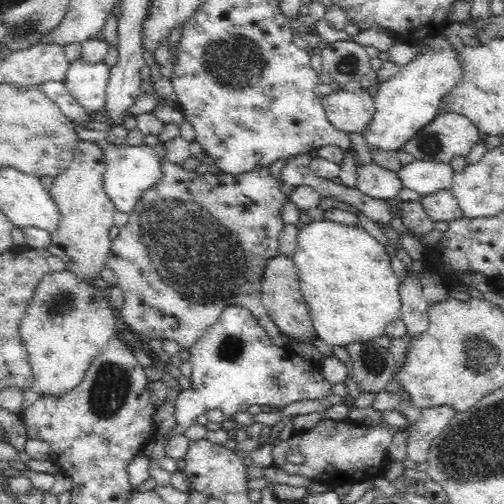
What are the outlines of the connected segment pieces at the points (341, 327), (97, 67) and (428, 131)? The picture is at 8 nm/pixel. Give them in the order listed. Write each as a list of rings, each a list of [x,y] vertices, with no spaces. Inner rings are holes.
[[[324,219],[311,220],[298,228],[297,245],[290,253],[299,278],[299,289],[319,338],[330,346],[346,346],[384,335],[385,328],[400,318],[402,308],[399,281],[390,265],[391,251],[360,225],[350,226]]]
[[[82,58],[76,59],[69,63],[62,82],[81,106],[88,112],[95,112],[106,103],[110,69],[103,62],[90,64]]]
[[[439,111],[434,120],[421,128],[402,149],[411,154],[414,160],[450,162],[454,156],[466,157],[481,139],[484,136],[466,115]]]

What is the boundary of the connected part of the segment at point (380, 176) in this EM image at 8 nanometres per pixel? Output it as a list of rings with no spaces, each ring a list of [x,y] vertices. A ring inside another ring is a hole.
[[[374,162],[358,167],[355,187],[364,194],[381,201],[395,200],[404,188],[396,172]]]

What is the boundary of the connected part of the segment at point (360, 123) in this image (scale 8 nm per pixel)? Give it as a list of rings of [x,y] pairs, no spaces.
[[[368,90],[354,92],[331,92],[321,98],[327,119],[338,129],[349,132],[360,132],[366,122],[372,118],[375,110],[374,98]]]

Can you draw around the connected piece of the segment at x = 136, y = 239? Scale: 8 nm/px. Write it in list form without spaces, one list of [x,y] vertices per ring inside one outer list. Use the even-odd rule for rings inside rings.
[[[163,161],[162,170],[162,178],[142,195],[142,198],[136,203],[134,210],[129,214],[128,224],[120,228],[118,237],[111,240],[110,254],[108,254],[106,262],[102,264],[102,268],[110,268],[116,274],[117,284],[122,289],[122,292],[124,292],[125,301],[119,311],[117,311],[119,320],[123,320],[125,325],[138,335],[146,336],[146,341],[150,337],[174,340],[180,348],[187,350],[218,320],[218,317],[227,306],[238,305],[250,310],[278,346],[287,345],[290,340],[289,336],[276,326],[276,323],[270,318],[266,307],[263,306],[261,301],[261,280],[266,260],[272,258],[274,254],[281,250],[278,237],[280,232],[282,232],[284,224],[280,218],[280,212],[282,207],[286,206],[286,203],[289,201],[286,194],[280,190],[281,181],[272,176],[268,167],[260,165],[254,166],[252,170],[234,175],[222,172],[217,175],[209,172],[206,172],[204,175],[198,175],[193,171],[183,169],[181,165],[174,165]]]

